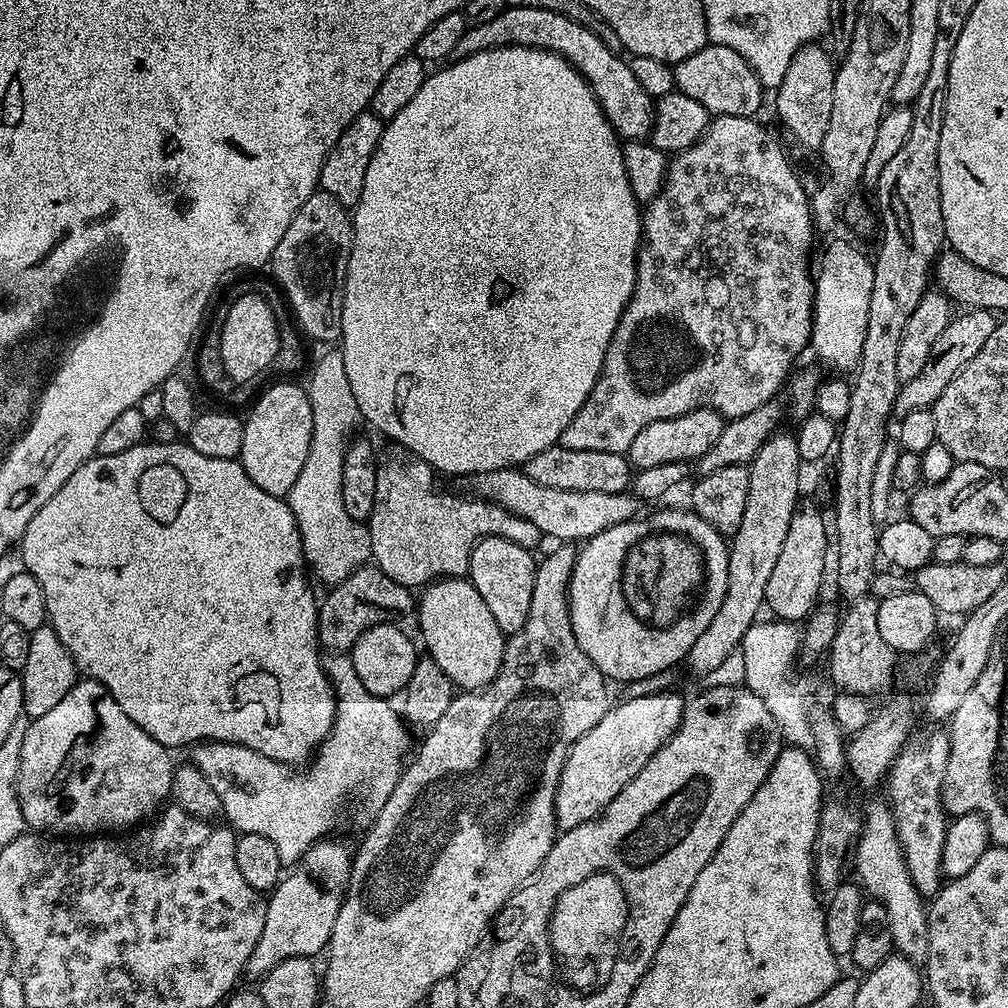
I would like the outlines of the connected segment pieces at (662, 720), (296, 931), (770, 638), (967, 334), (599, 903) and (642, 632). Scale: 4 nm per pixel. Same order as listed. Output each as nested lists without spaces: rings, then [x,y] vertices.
[[[652,692],[649,696],[632,696],[617,708],[616,705],[609,707],[602,722],[582,734],[566,758],[556,791],[557,825],[564,830],[573,828],[599,816],[606,806],[610,806],[610,802],[614,802],[614,798],[618,798],[618,794],[622,794],[624,787],[636,777],[638,770],[642,770],[642,766],[646,766],[646,762],[650,762],[650,758],[654,758],[654,754],[658,754],[662,745],[676,733],[680,719],[684,717],[685,703],[685,697],[675,696],[672,692]]]
[[[325,838],[312,844],[267,897],[266,926],[262,926],[262,938],[258,938],[258,946],[254,946],[254,954],[248,959],[246,972],[249,977],[262,978],[274,970],[278,962],[286,962],[286,958],[316,958],[319,952],[321,955],[327,949],[330,930],[334,930],[334,921],[352,877],[354,855],[346,841],[332,839]]]
[[[758,620],[746,632],[740,651],[744,658],[744,686],[758,695],[780,728],[781,739],[789,746],[811,751],[814,744],[813,730],[810,728],[814,680],[792,671],[799,655],[800,630],[795,623]]]
[[[969,308],[953,315],[946,330],[942,330],[942,334],[938,334],[938,338],[934,341],[934,346],[930,350],[930,358],[926,358],[926,366],[922,366],[922,374],[918,374],[918,378],[910,378],[910,382],[901,384],[895,411],[903,414],[931,408],[936,404],[942,390],[946,390],[946,386],[954,382],[954,378],[964,369],[966,362],[970,362],[970,358],[974,358],[974,354],[978,354],[978,350],[986,346],[986,338],[994,334],[997,323],[997,313],[987,312],[981,308]]]
[[[596,872],[559,896],[552,911],[551,922],[548,923],[548,930],[556,932],[556,940],[551,942],[552,953],[555,959],[564,960],[565,972],[568,972],[565,983],[569,987],[585,992],[594,990],[607,981],[608,968],[614,966],[619,955],[619,946],[623,939],[627,918],[628,903],[625,900],[625,892],[608,872]]]
[[[664,508],[661,512],[654,513],[653,516],[646,516],[627,520],[618,526],[610,526],[610,530],[602,530],[602,534],[591,536],[590,539],[583,541],[582,547],[577,551],[576,565],[568,583],[568,605],[574,638],[578,638],[578,646],[582,646],[586,658],[590,658],[590,662],[598,666],[600,673],[612,682],[615,680],[648,680],[651,676],[656,676],[659,672],[674,667],[679,660],[681,663],[694,646],[694,642],[702,638],[706,626],[714,622],[714,614],[718,614],[718,606],[722,606],[726,598],[729,541],[721,536],[718,530],[714,530],[710,522],[706,522],[699,514],[691,510],[683,512],[680,508]]]

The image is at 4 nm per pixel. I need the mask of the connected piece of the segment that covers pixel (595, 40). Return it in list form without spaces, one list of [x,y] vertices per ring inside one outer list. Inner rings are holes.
[[[505,7],[504,12],[494,18],[494,22],[466,29],[458,46],[454,46],[451,59],[464,60],[467,56],[473,56],[487,48],[507,48],[509,44],[521,44],[523,48],[547,48],[549,52],[556,52],[564,57],[588,81],[594,98],[604,111],[604,117],[621,141],[649,139],[654,97],[646,94],[646,90],[642,90],[642,85],[634,79],[634,70],[630,70],[628,60],[609,50],[602,38],[598,38],[598,34],[590,34],[586,26],[554,10]]]

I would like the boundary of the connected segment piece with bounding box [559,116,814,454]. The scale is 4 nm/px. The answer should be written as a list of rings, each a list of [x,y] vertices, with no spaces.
[[[712,116],[708,121],[708,129],[704,131],[702,138],[698,138],[698,142],[694,142],[694,146],[675,153],[669,159],[668,172],[664,175],[664,187],[661,188],[653,200],[647,201],[646,207],[642,212],[642,239],[640,242],[640,253],[636,256],[636,285],[632,291],[632,297],[622,314],[622,318],[618,322],[618,326],[614,330],[614,338],[610,338],[610,346],[604,355],[604,365],[600,371],[598,382],[594,382],[594,390],[590,390],[582,410],[578,410],[578,414],[574,414],[570,426],[566,426],[566,430],[562,430],[560,446],[569,447],[570,450],[598,450],[610,451],[612,454],[624,454],[627,453],[630,442],[634,442],[634,437],[642,430],[646,430],[646,426],[650,426],[650,422],[662,422],[666,418],[678,418],[682,414],[693,412],[699,408],[712,408],[725,418],[735,418],[742,414],[750,414],[750,410],[758,410],[758,406],[767,404],[769,400],[773,399],[777,395],[776,391],[779,388],[781,391],[782,385],[789,379],[790,373],[793,371],[792,363],[799,358],[800,351],[803,348],[807,349],[809,347],[812,338],[812,301],[814,299],[814,268],[813,265],[812,268],[808,265],[808,259],[812,256],[812,236],[814,237],[810,192],[807,187],[804,189],[803,182],[796,177],[796,172],[792,169],[792,164],[788,161],[787,154],[780,149],[779,142],[758,121],[759,119],[750,116]]]

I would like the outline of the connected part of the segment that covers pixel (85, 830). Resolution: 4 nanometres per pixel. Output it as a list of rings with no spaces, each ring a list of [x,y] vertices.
[[[77,679],[70,694],[66,694],[66,698],[62,698],[62,702],[58,702],[58,706],[54,706],[54,710],[35,717],[29,723],[28,729],[24,731],[16,797],[21,804],[25,825],[37,833],[51,834],[56,838],[88,838],[96,833],[120,834],[125,830],[135,829],[137,826],[143,825],[149,818],[155,817],[165,803],[163,800],[169,799],[172,791],[174,763],[172,764],[172,760],[168,756],[171,756],[169,749],[159,744],[154,738],[150,738],[150,734],[146,734],[146,730],[142,730],[142,726],[130,722],[129,716],[122,711],[122,706],[118,706],[118,702],[114,702],[114,698],[108,693],[106,686],[102,686],[97,680]]]

